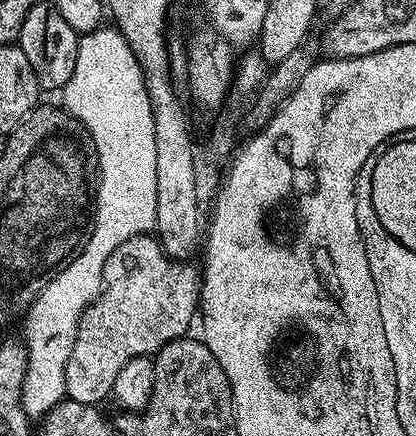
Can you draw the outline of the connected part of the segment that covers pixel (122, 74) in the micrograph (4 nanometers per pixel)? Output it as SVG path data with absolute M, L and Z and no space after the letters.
M100 27L92 33L84 33L79 39L77 51L77 67L73 67L73 75L69 83L61 90L62 108L66 109L76 122L85 126L85 132L93 146L93 157L96 162L103 164L103 174L99 177L99 185L93 189L93 224L83 249L56 275L37 295L31 304L27 323L21 330L24 341L29 343L29 371L25 375L23 390L27 392L27 401L23 409L29 415L38 418L47 416L54 405L67 397L65 385L66 363L73 349L73 340L78 331L78 323L82 313L99 297L104 289L103 268L111 252L119 244L134 236L150 234L157 215L157 175L153 171L157 163L157 151L153 148L152 134L153 119L151 118L151 104L143 78L143 68L135 58L129 43L123 34L114 27Z

